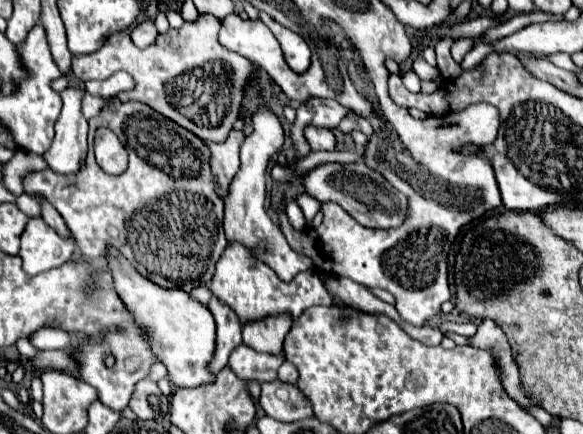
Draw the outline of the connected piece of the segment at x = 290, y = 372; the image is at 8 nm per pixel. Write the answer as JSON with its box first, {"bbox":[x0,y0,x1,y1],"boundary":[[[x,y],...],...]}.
{"bbox":[278,362,298,384],"boundary":[[[284,362],[284,364],[280,366],[280,370],[278,370],[278,378],[280,378],[282,382],[296,384],[296,380],[298,380],[298,370],[296,370],[290,362]]]}

